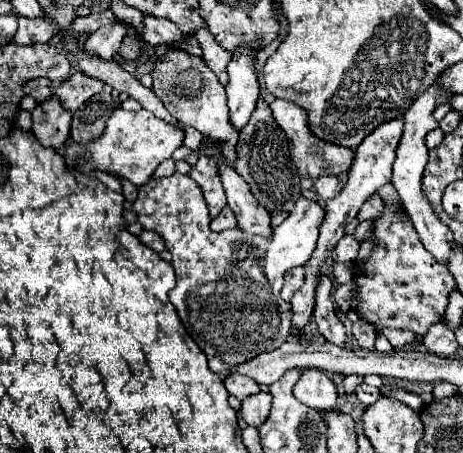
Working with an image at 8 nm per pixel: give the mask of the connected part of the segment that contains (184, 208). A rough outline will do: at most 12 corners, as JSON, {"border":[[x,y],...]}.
{"border":[[190,176],[132,210],[172,254],[170,302],[206,356],[238,366],[290,334],[282,278],[324,210],[270,238],[212,232]]}

